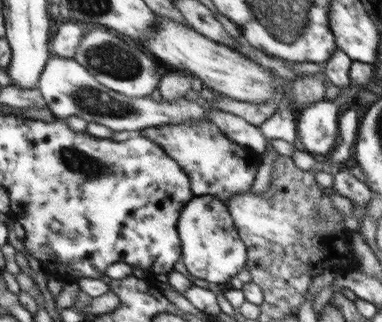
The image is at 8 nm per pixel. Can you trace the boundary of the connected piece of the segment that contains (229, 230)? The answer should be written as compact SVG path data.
M211 195L194 196L177 223L182 248L182 260L193 276L224 285L246 266L246 246L238 235L226 204Z

